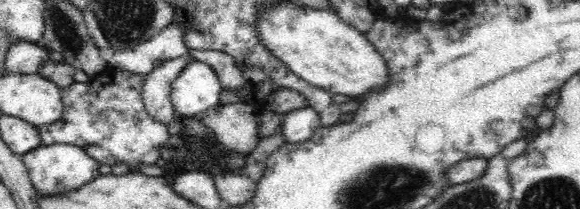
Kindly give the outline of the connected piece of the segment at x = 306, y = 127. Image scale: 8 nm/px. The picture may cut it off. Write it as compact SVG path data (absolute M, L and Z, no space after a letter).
M309 106L285 114L285 120L279 131L283 133L285 142L295 144L309 140L321 126L319 114Z

